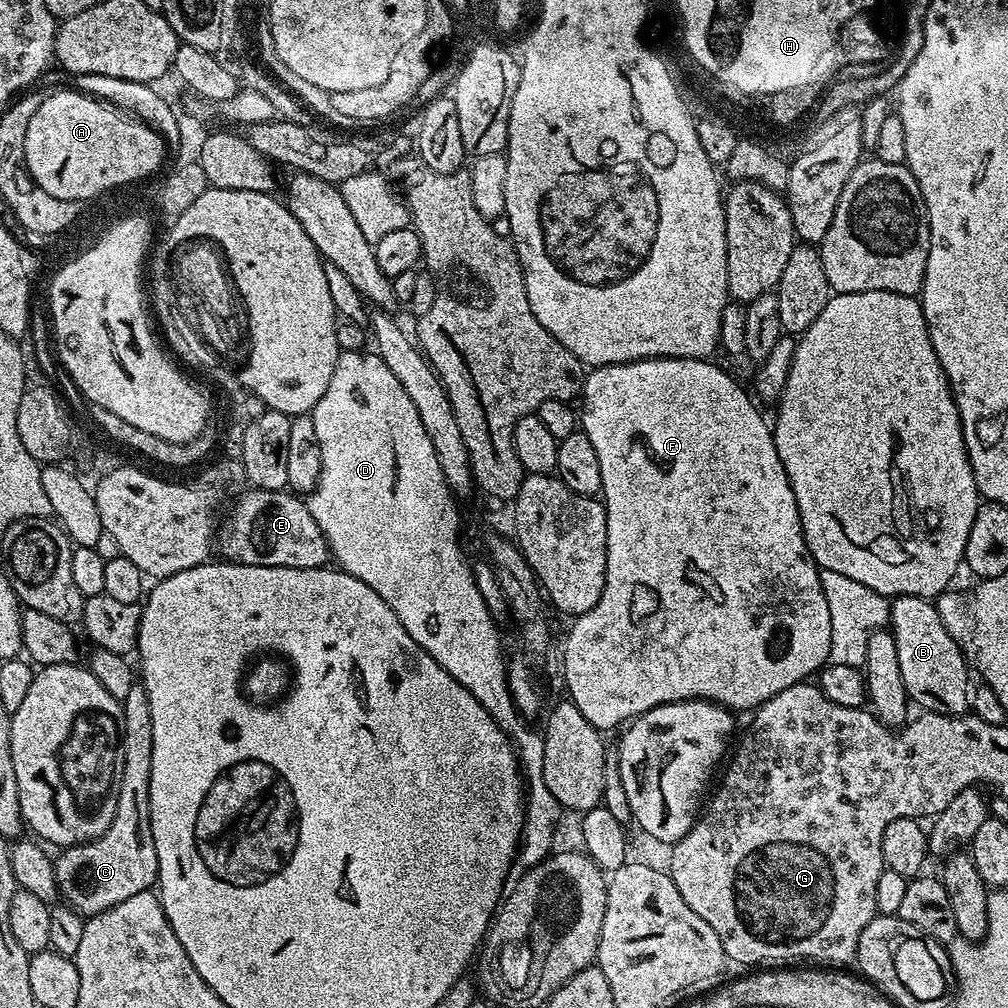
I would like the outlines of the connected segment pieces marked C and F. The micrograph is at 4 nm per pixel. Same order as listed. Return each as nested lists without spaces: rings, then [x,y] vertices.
[[[137,686],[122,698],[124,705],[124,737],[122,750],[122,778],[118,790],[118,806],[114,810],[114,820],[98,838],[84,844],[65,847],[60,857],[55,857],[56,891],[63,903],[79,912],[81,917],[97,916],[100,912],[134,898],[134,894],[149,891],[158,880],[158,850],[154,850],[154,834],[150,826],[150,758],[154,754],[154,726],[150,726],[150,702],[143,687]]]
[[[662,358],[655,360],[635,360],[629,364],[611,364],[601,368],[593,368],[585,375],[582,389],[582,401],[584,405],[578,408],[578,424],[590,438],[594,450],[598,453],[598,466],[602,466],[602,503],[606,514],[606,530],[608,531],[608,565],[606,566],[606,582],[602,590],[602,598],[586,614],[575,617],[571,621],[572,629],[564,640],[564,684],[568,687],[567,695],[574,706],[582,710],[586,722],[590,722],[595,728],[607,730],[607,728],[619,729],[625,722],[641,716],[643,712],[654,710],[663,704],[681,704],[683,700],[711,700],[714,704],[720,704],[723,708],[737,710],[736,708],[748,708],[755,710],[765,704],[774,694],[784,689],[786,677],[784,677],[784,656],[788,656],[788,672],[793,681],[804,682],[808,676],[825,667],[826,657],[830,650],[830,634],[832,623],[830,622],[830,606],[826,606],[826,594],[822,594],[822,582],[820,581],[820,569],[816,566],[816,560],[810,554],[810,550],[804,541],[802,534],[802,522],[798,518],[798,506],[794,498],[794,490],[790,490],[790,478],[786,478],[786,470],[782,466],[782,458],[778,458],[778,450],[774,446],[774,438],[769,421],[764,421],[762,413],[756,409],[757,401],[731,376],[723,372],[718,365],[712,364],[711,359],[691,360],[690,358]]]

